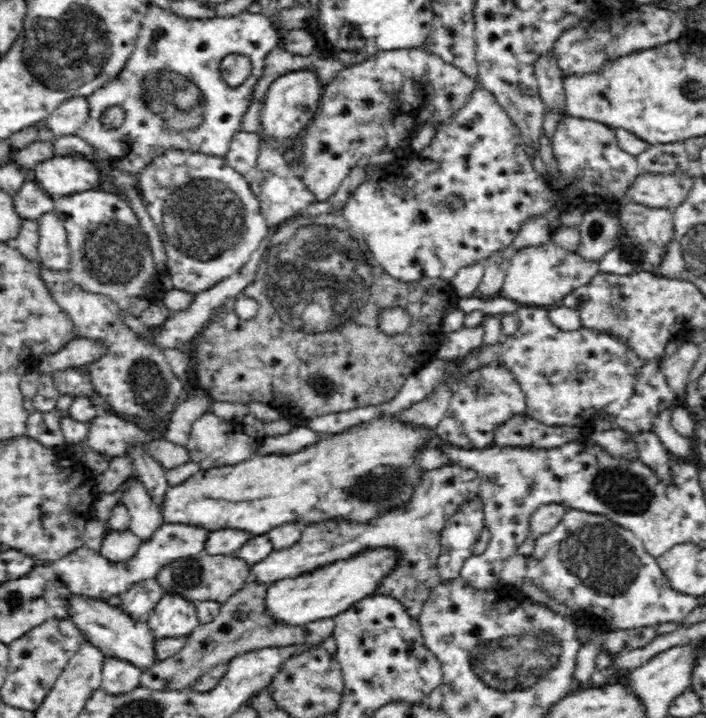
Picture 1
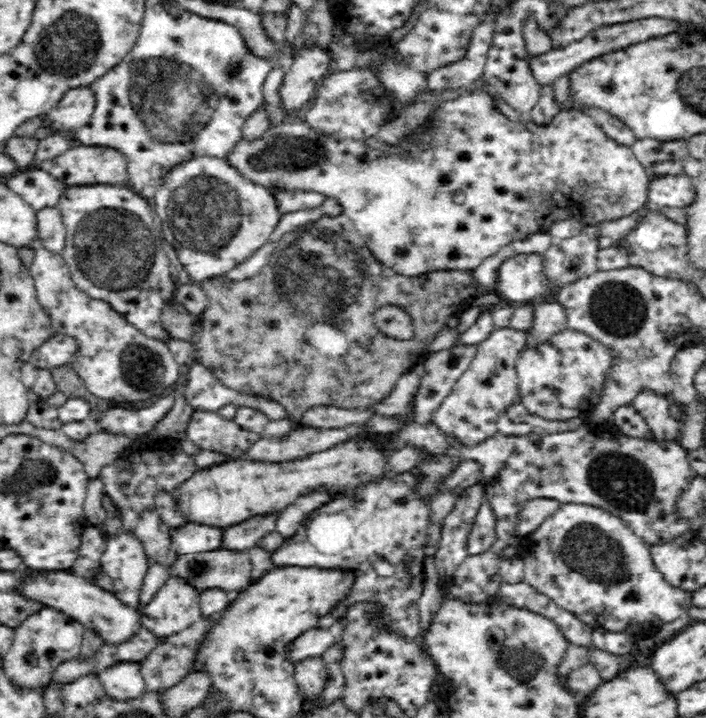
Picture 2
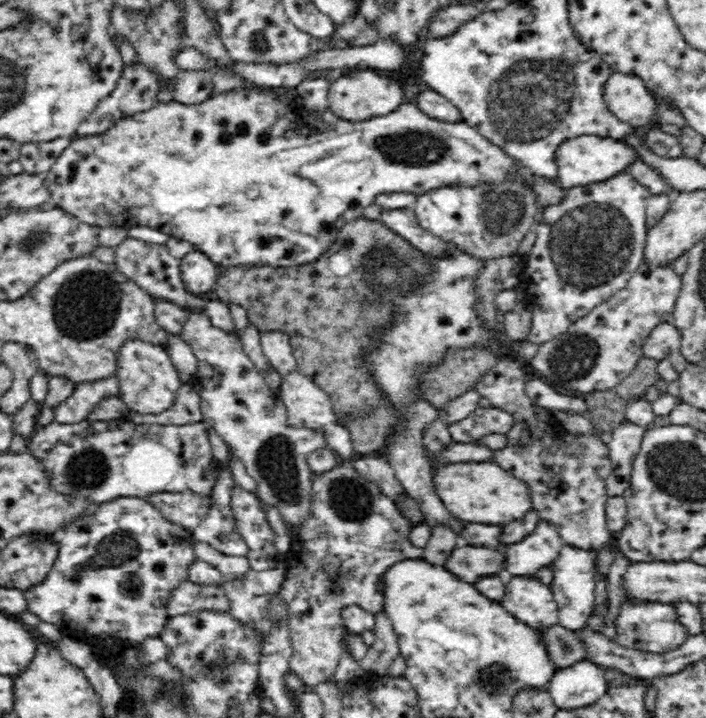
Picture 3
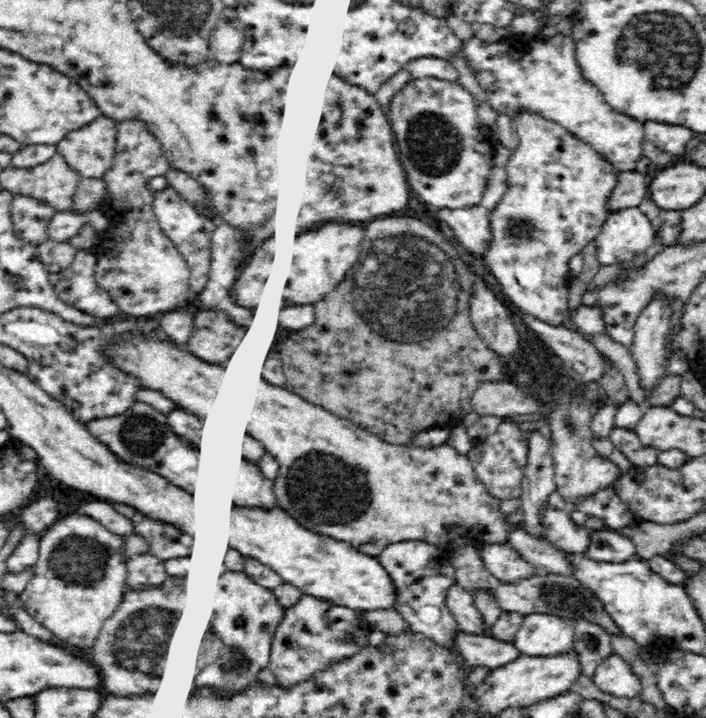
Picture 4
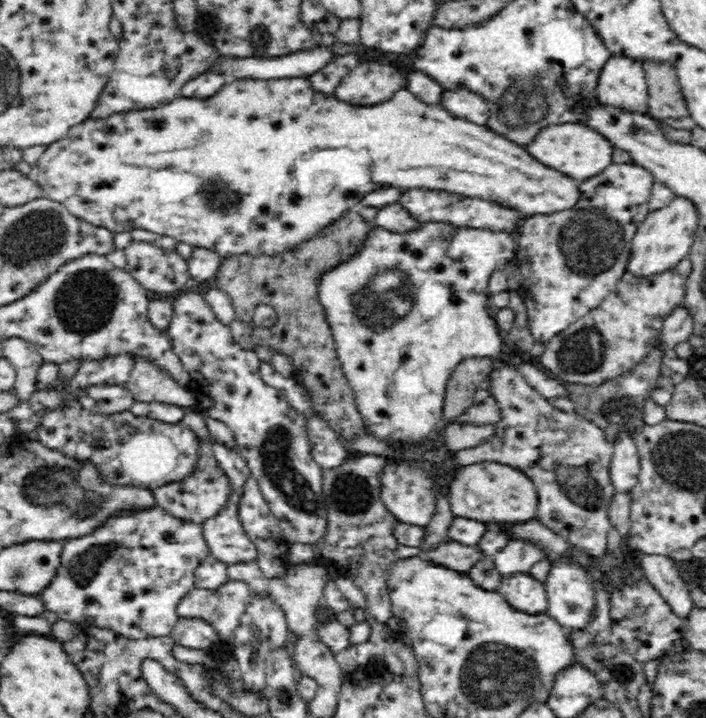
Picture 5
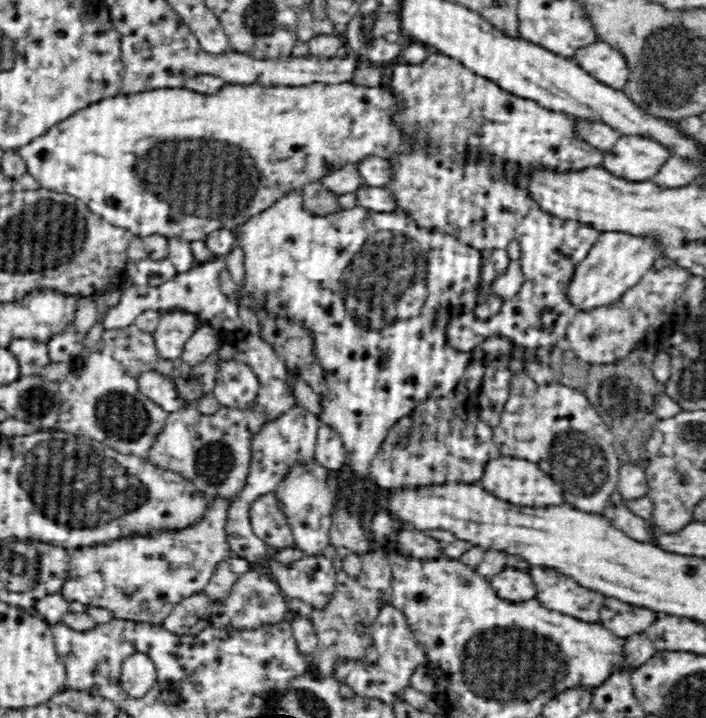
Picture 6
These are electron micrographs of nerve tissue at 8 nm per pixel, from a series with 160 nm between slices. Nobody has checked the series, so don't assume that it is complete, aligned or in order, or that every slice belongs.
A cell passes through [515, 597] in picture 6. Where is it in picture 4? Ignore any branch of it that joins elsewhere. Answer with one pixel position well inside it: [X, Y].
[542, 634]

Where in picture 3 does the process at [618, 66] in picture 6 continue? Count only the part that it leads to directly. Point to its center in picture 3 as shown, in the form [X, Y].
[628, 97]

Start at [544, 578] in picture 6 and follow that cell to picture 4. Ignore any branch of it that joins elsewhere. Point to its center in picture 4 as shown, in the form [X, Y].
[605, 545]

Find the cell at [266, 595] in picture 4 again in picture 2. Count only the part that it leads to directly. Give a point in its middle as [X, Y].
[505, 717]

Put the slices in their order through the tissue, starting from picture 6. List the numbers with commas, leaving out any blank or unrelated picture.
6, 5, 3, 2, 1, 4

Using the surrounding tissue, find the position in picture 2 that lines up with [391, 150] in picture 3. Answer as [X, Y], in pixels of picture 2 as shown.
[314, 150]

